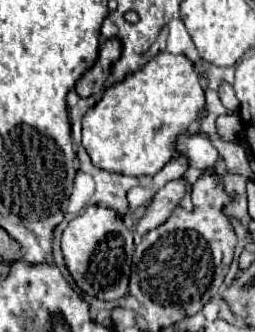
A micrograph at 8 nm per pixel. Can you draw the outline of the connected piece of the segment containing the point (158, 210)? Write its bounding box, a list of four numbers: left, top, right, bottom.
[136,179,186,235]

